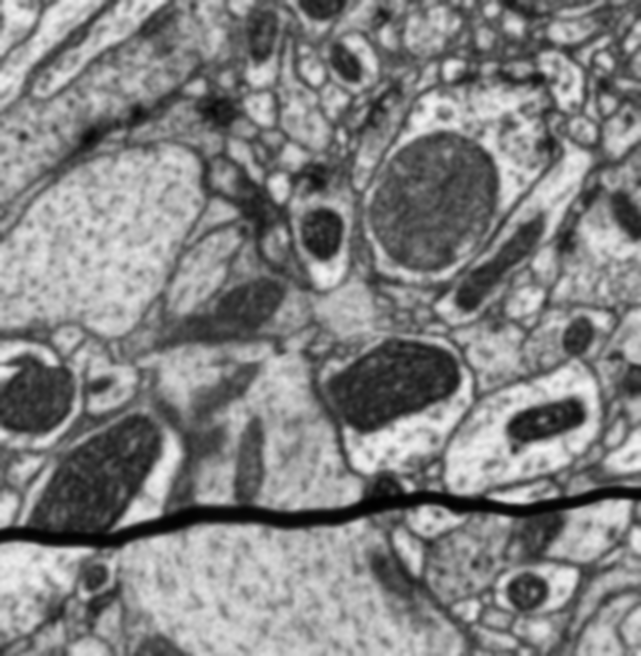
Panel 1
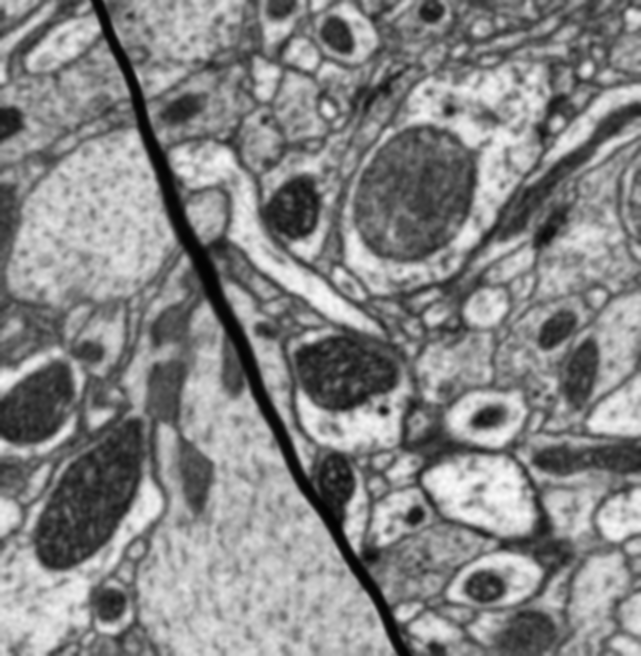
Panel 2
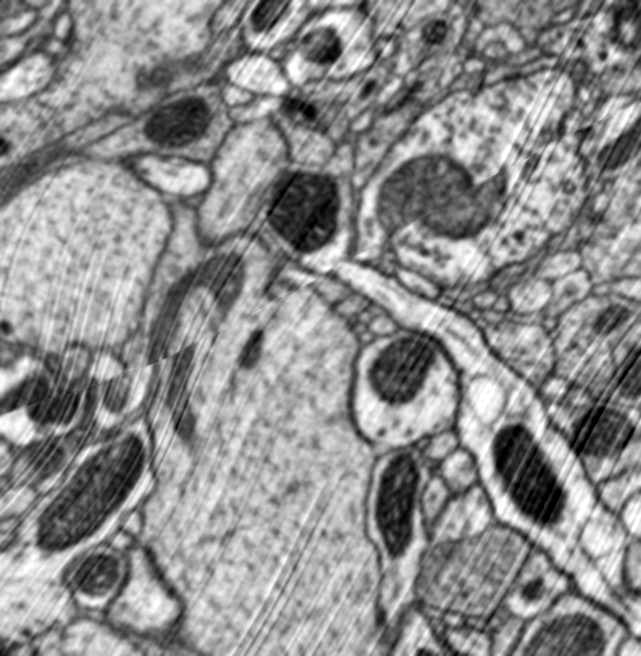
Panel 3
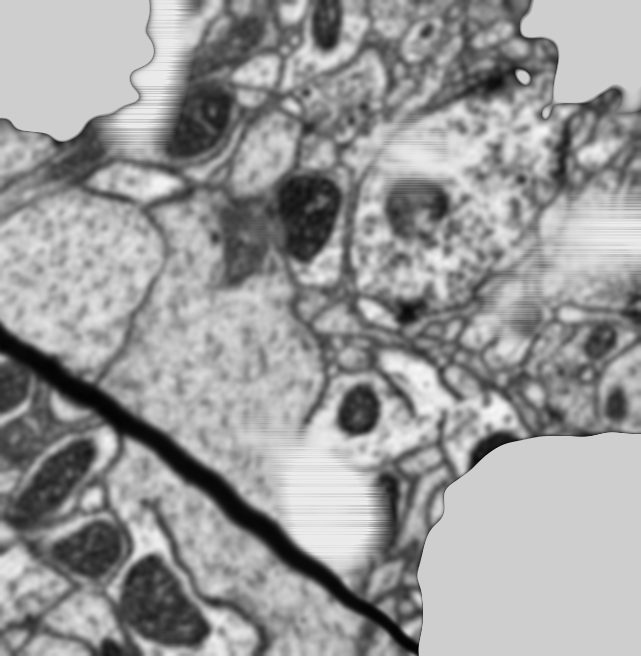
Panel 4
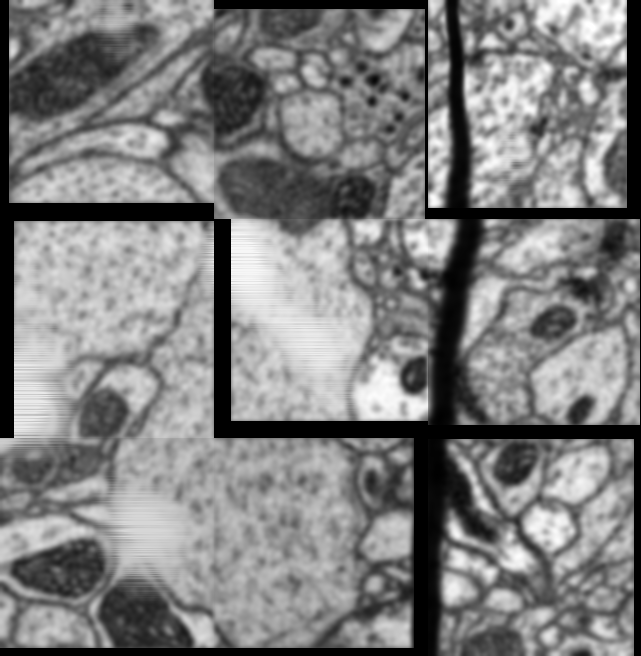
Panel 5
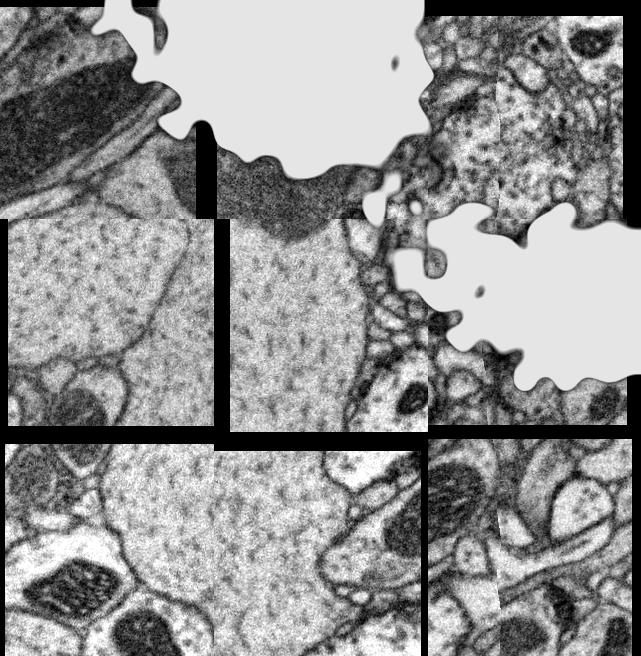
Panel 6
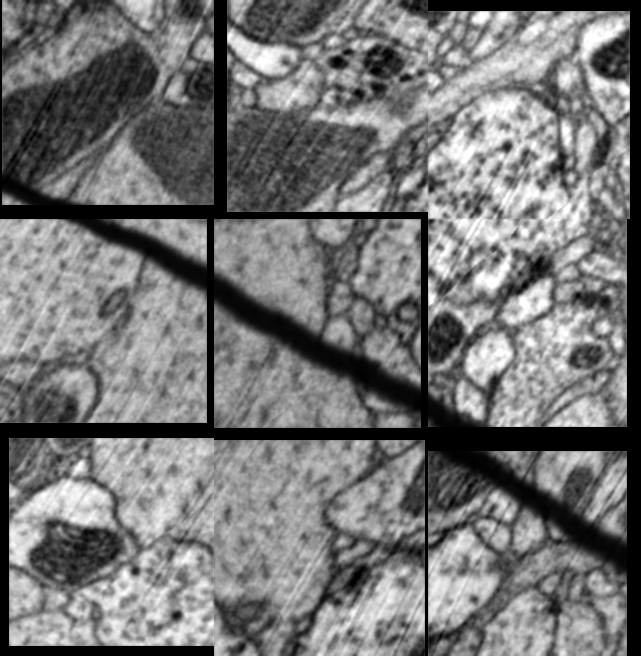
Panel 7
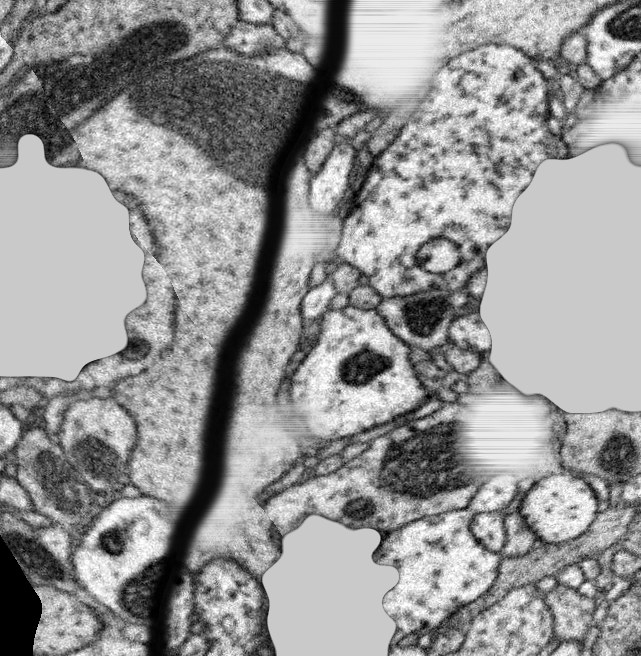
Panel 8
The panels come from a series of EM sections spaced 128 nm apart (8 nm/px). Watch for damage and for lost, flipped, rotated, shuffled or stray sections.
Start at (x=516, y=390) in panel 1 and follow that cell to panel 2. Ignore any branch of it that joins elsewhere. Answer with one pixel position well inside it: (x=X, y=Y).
(x=483, y=418)

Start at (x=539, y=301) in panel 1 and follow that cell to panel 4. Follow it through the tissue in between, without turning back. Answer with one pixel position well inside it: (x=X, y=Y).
(x=482, y=330)

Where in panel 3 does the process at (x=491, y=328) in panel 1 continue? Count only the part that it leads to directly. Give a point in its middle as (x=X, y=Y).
(x=527, y=348)

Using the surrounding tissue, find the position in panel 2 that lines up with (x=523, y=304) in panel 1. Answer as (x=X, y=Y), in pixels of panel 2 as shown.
(x=502, y=298)

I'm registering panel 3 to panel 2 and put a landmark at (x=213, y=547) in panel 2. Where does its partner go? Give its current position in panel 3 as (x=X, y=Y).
(x=218, y=524)

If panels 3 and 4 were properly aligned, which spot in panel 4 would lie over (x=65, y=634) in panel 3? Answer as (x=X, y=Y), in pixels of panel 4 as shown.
(x=69, y=620)

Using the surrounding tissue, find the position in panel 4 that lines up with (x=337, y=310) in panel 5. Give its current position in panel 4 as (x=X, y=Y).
(x=290, y=347)

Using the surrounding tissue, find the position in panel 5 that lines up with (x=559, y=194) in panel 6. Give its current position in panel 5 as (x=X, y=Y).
(x=527, y=176)

